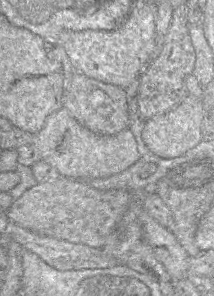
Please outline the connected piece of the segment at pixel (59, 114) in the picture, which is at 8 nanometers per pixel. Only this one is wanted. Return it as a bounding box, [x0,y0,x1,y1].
[33,107,141,183]

